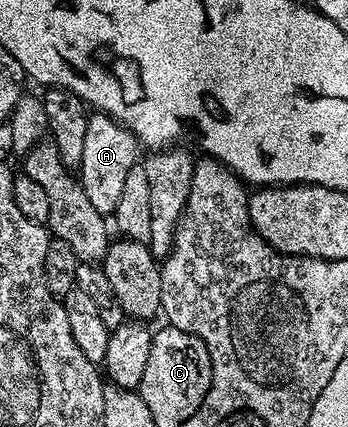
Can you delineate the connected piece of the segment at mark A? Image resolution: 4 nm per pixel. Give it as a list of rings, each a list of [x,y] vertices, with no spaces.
[[[94,111],[90,115],[87,135],[83,138],[83,158],[79,165],[79,179],[87,192],[87,198],[101,215],[111,216],[117,209],[127,174],[131,171],[131,166],[139,162],[137,148],[139,149],[139,141],[131,129],[125,128],[118,120],[103,112]]]

